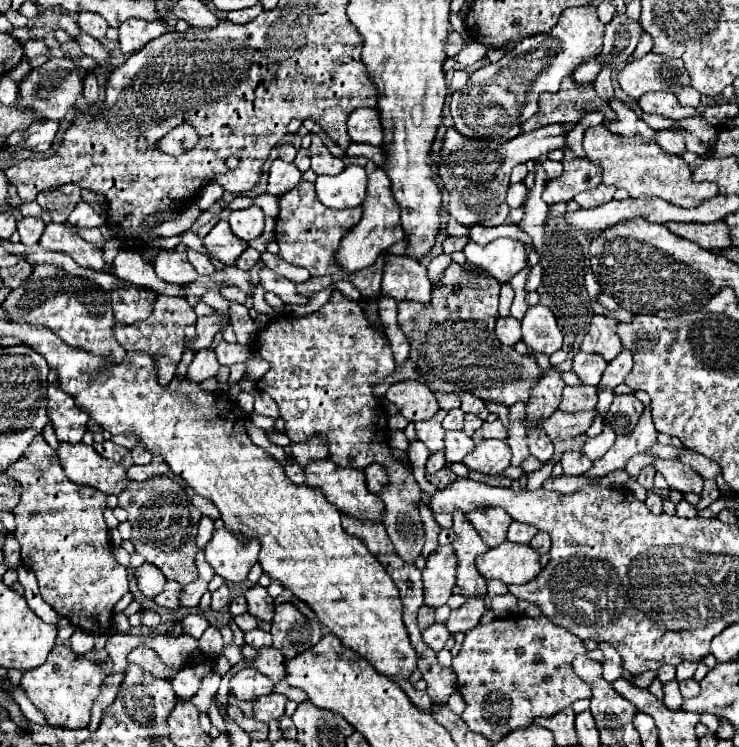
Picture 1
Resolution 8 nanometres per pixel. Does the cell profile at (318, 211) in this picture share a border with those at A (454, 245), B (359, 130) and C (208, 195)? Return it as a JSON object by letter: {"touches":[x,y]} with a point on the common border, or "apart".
{"A":"apart","B":"apart","C":"apart"}

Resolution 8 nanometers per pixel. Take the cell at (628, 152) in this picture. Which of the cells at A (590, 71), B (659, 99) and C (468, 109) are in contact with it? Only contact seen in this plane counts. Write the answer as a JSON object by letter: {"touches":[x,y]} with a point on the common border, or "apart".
{"A":"apart","B":"apart","C":"apart"}

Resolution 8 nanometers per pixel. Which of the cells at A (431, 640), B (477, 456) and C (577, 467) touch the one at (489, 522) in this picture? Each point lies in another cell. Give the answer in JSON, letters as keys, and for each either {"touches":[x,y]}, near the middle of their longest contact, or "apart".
{"A":"apart","B":"apart","C":"apart"}

